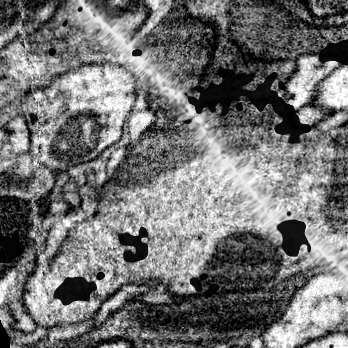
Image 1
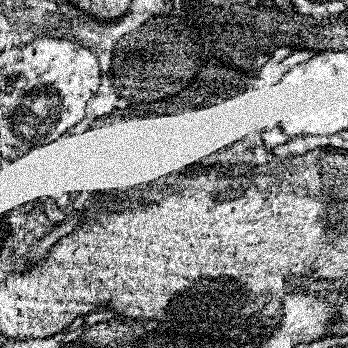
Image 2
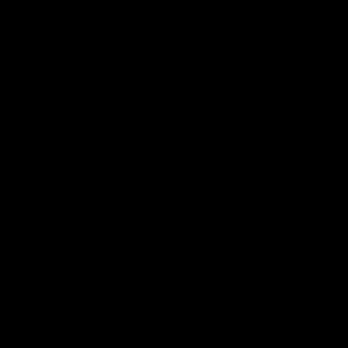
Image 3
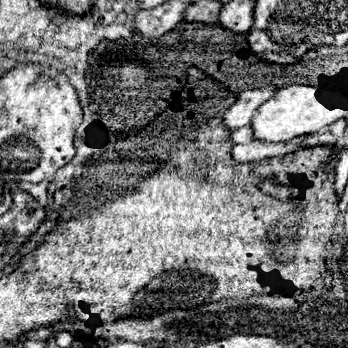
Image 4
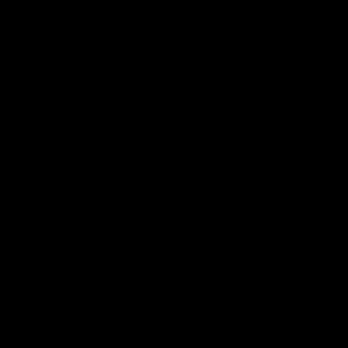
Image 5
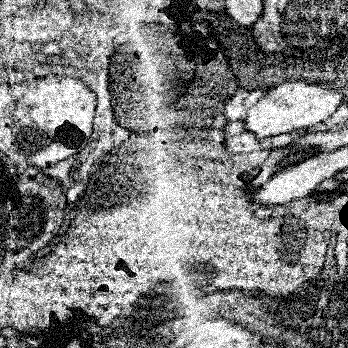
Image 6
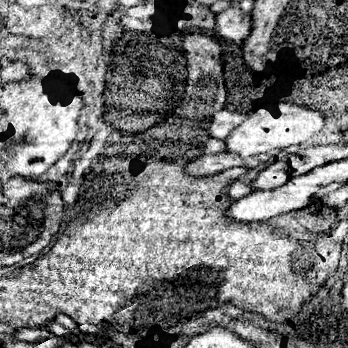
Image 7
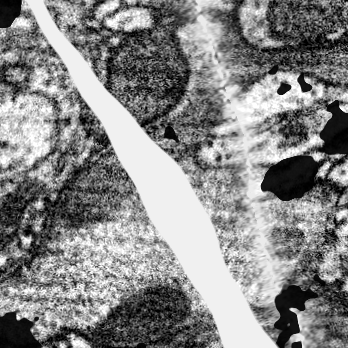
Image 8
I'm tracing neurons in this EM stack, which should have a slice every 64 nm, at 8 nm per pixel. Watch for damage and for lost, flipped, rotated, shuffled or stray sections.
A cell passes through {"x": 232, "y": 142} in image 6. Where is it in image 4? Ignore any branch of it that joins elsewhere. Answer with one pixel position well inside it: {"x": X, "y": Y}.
{"x": 245, "y": 153}

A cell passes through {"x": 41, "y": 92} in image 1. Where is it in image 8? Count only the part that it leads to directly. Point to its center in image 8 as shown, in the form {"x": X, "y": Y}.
{"x": 0, "y": 135}

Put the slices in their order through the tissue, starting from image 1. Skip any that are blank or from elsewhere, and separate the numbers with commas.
1, 2, 4, 6, 7, 8

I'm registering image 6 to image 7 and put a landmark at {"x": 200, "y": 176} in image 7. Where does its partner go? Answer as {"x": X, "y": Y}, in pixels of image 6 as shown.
{"x": 209, "y": 164}

